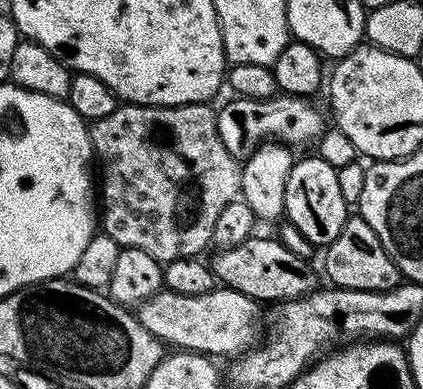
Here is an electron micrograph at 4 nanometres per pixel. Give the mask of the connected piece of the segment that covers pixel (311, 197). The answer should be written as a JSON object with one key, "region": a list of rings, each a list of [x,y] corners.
{"region":[[[319,156],[304,158],[301,162],[300,159],[293,161],[290,176],[286,176],[284,212],[287,221],[292,222],[294,228],[298,228],[298,232],[302,232],[302,236],[306,236],[306,240],[312,242],[313,247],[326,248],[329,246],[334,240],[334,236],[338,236],[338,232],[342,232],[342,224],[346,224],[346,220],[350,216],[350,203],[342,200],[335,168],[326,164],[326,160],[322,160]]]}

